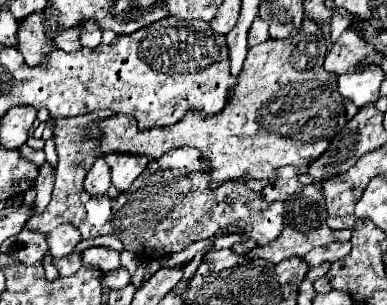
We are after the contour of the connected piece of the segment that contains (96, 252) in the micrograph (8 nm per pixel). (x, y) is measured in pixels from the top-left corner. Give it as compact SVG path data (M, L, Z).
M90 247L82 253L82 261L84 265L94 265L104 273L108 273L120 267L120 253L106 247Z

